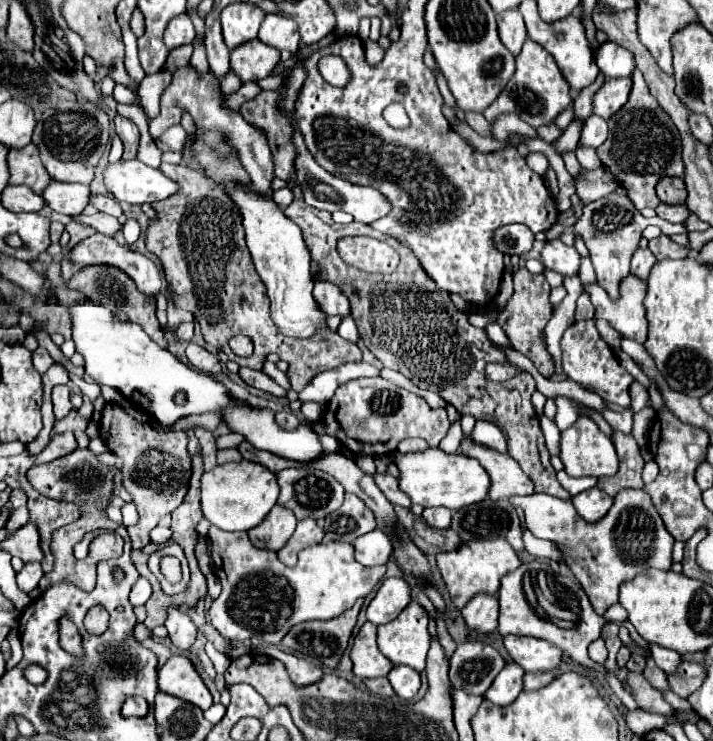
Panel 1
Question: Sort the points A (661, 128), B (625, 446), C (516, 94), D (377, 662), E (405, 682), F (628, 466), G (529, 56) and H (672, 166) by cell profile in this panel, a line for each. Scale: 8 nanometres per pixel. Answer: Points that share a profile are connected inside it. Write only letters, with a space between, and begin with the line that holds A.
A H
B F
C G
D
E

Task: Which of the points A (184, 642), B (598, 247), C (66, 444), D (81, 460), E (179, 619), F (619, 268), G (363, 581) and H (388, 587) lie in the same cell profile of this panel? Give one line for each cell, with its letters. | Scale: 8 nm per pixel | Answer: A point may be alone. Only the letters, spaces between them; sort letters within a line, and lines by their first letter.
A E
B F
C
D
G
H

